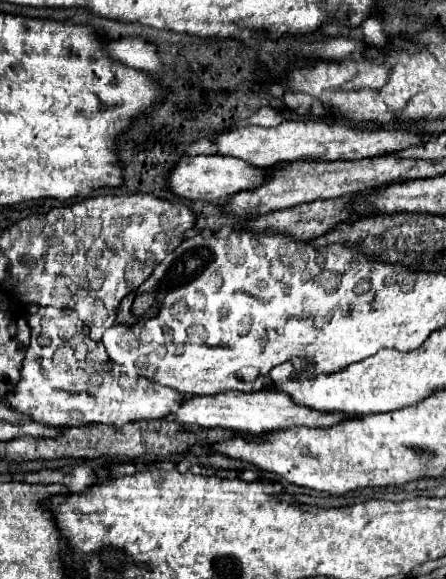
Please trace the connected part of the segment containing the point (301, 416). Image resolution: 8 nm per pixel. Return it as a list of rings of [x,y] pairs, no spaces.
[[[264,390],[258,394],[238,394],[238,392],[226,392],[216,396],[202,396],[202,398],[186,398],[178,412],[174,414],[174,420],[182,424],[194,424],[204,428],[230,428],[246,434],[270,434],[276,430],[288,430],[294,426],[310,426],[310,428],[330,428],[338,422],[348,420],[348,414],[342,412],[320,412],[310,410],[302,404],[296,404],[286,392],[280,390]]]

